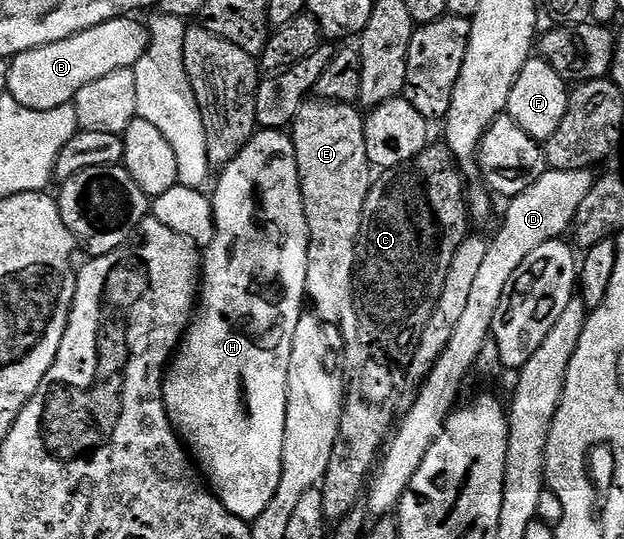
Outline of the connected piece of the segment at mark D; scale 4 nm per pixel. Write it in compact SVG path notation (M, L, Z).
M546 169L543 177L539 177L539 181L535 181L535 185L531 185L531 189L523 189L523 193L512 196L508 200L509 208L505 211L505 220L502 221L497 236L492 236L489 239L487 254L485 254L475 277L465 312L455 325L455 334L452 335L451 341L447 341L447 349L443 349L439 361L435 361L429 376L420 384L421 392L418 393L417 400L414 401L409 415L402 414L400 416L399 422L384 448L383 456L379 461L379 468L367 489L367 503L369 499L367 511L370 516L389 517L396 512L401 503L401 498L405 495L405 490L411 485L411 477L415 477L419 465L423 463L423 457L427 455L427 449L431 449L433 442L441 436L445 422L449 420L449 416L458 406L457 398L460 397L461 390L464 389L465 382L469 379L469 374L474 374L477 358L479 353L482 352L483 341L493 334L493 322L495 321L495 313L499 313L499 301L503 301L503 293L507 289L511 277L515 277L515 269L519 269L519 265L523 265L523 261L527 257L531 257L531 253L535 253L535 249L539 249L539 245L547 245L547 241L552 239L561 239L564 236L564 231L566 234L572 228L575 213L579 213L579 205L583 205L583 197L587 197L587 193L591 193L594 178L595 175L592 170L555 171Z

